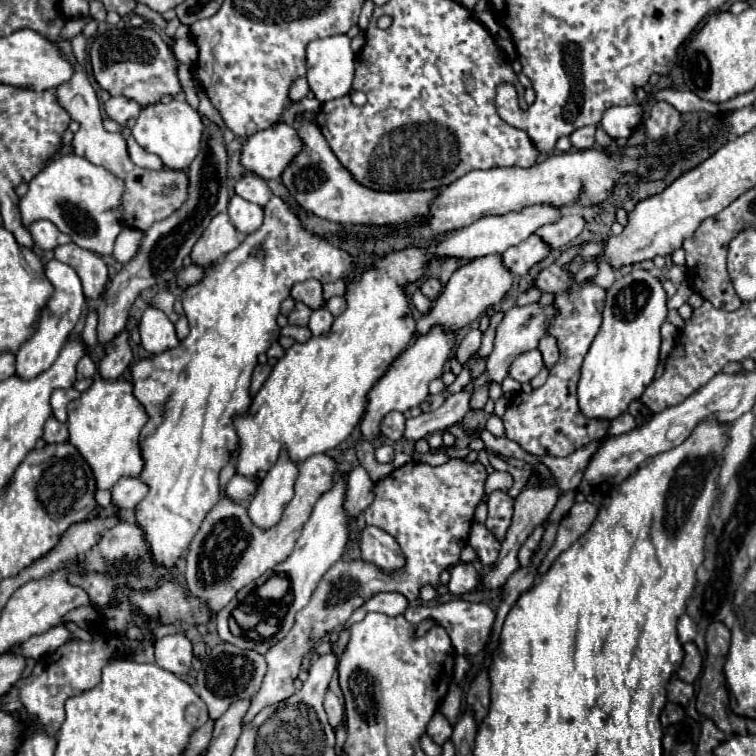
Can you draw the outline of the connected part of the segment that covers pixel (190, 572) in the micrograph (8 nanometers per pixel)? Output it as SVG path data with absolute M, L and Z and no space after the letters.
M239 448L233 453L231 461L223 467L223 471L219 475L221 499L203 519L203 525L201 525L199 533L193 537L187 557L185 557L185 561L187 561L185 579L187 579L189 595L201 599L211 609L211 615L219 613L237 595L239 589L253 583L255 579L265 575L269 569L273 569L273 565L279 565L281 561L285 561L289 557L295 541L301 535L305 521L309 519L309 515L313 511L313 505L321 499L323 493L327 493L333 487L335 475L337 475L337 461L333 457L329 457L325 453L311 455L305 463L299 465L299 475L295 481L295 497L287 505L279 525L275 525L267 531L261 531L253 525L253 521L249 519L243 505L225 497L225 485L235 475L237 453L239 453Z

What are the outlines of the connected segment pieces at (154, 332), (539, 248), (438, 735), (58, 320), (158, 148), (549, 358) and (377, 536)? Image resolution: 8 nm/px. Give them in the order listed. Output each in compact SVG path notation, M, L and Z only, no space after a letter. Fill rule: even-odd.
M155 307L145 309L145 313L139 321L139 333L141 333L143 349L153 355L179 345L179 339L175 335L175 325L167 319L167 315L163 311L159 311Z
M531 235L529 239L525 239L521 245L509 247L501 257L503 257L503 265L513 273L513 275L525 275L535 263L539 263L541 259L545 259L549 253L549 247L537 237Z
M435 713L433 715L433 719L429 721L429 725L427 725L427 733L431 735L431 739L437 743L437 745L443 745L449 737L451 737L451 725L449 725L449 721L441 715L441 713Z
M51 259L47 265L45 265L45 275L47 279L53 283L55 287L55 293L53 297L49 299L45 311L41 311L41 317L39 317L39 327L35 331L35 335L19 349L19 353L15 355L15 373L21 377L21 379L33 379L37 377L39 373L47 371L53 361L57 359L59 351L63 349L63 345L67 343L75 323L79 321L81 317L81 311L83 311L83 305L85 305L85 295L83 295L83 287L81 287L81 279L79 275L65 263L57 261L57 259Z
M171 101L167 105L147 105L137 117L133 137L141 147L149 153L155 153L163 159L169 169L187 169L201 149L201 133L203 133L203 117L197 109L193 109L187 101Z
M545 335L541 341L539 341L539 351L543 355L543 361L545 365L551 369L557 359L559 359L559 347L557 347L557 339L553 335Z
M365 527L359 539L359 547L363 559L383 571L397 571L405 567L405 557L397 541L379 527Z

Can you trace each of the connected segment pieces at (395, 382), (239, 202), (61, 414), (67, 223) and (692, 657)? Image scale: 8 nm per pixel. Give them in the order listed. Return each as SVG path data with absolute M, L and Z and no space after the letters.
M435 327L427 335L417 337L415 343L411 347L407 347L397 357L397 361L393 361L389 371L367 393L365 413L363 413L361 423L359 423L361 439L365 439L365 441L379 439L381 421L389 411L409 411L411 407L417 407L417 405L421 405L425 401L425 397L429 395L429 383L443 373L443 365L451 355L453 343L455 343L453 333L443 333L443 329Z
M235 195L229 201L229 217L231 217L237 231L241 231L243 235L249 235L263 225L265 215L263 215L263 207Z
M71 387L71 389L57 389L53 395L51 395L51 409L53 409L53 417L57 417L57 421L65 423L65 407L69 401L77 399L81 393Z
M61 155L53 159L41 173L29 181L29 191L19 199L21 223L27 229L33 221L47 219L57 225L59 231L71 235L71 239L93 253L109 255L113 251L115 237L125 227L121 223L121 195L123 181L111 175L107 169L91 165L77 155Z
M685 643L683 649L685 649L685 659L683 659L683 665L677 671L677 675L679 675L681 681L693 683L702 672L703 657L699 649L695 647L695 643Z

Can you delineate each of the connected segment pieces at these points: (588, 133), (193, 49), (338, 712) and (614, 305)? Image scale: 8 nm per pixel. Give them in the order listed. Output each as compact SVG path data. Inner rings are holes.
M587 125L587 127L575 129L569 139L577 149L591 149L595 145L595 131L597 131L595 125Z
M175 39L173 53L181 63L187 63L187 65L197 63L197 45L191 39Z
M331 691L325 693L325 711L327 711L327 717L329 717L329 725L333 729L337 729L343 723L343 705Z
M635 269L631 275L619 277L607 291L603 325L591 343L581 367L577 385L579 409L585 417L597 421L613 421L627 413L629 405L637 401L645 387L655 379L659 363L659 329L667 319L667 295L661 281L649 271Z

